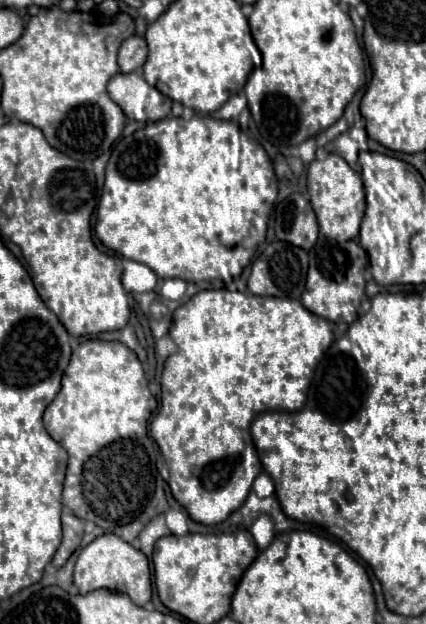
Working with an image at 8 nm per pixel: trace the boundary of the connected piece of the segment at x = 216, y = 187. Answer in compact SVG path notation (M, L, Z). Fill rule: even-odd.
M194 115L192 119L182 119L182 117L166 117L156 123L146 123L144 129L138 129L130 137L122 137L110 155L110 161L106 165L105 182L103 192L98 203L98 221L96 221L96 237L108 247L116 249L116 253L124 255L126 259L138 261L148 265L152 271L156 271L158 277L168 279L168 277L180 277L184 281L214 281L222 279L224 283L234 281L232 267L238 267L240 271L252 263L258 247L266 239L266 225L268 217L272 211L272 205L278 197L278 181L274 175L274 167L265 150L258 141L248 139L234 121L220 121L214 117L198 117Z

